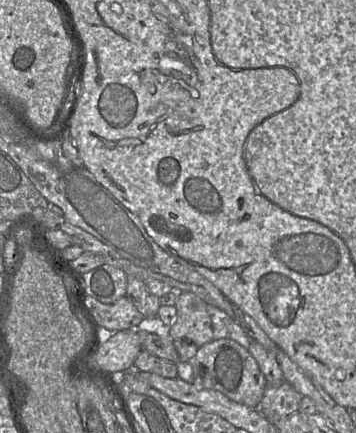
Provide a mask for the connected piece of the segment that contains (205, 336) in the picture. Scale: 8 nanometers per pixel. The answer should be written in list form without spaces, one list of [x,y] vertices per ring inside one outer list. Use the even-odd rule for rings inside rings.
[[[181,292],[176,300],[177,317],[169,328],[172,340],[188,339],[201,347],[213,339],[208,304],[191,292]]]

